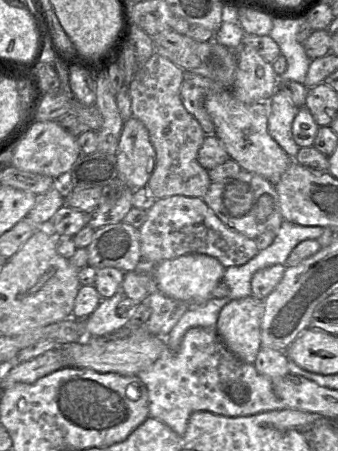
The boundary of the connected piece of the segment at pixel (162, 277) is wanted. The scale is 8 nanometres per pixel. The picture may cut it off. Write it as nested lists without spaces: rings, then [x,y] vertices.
[[[186,254],[163,260],[152,269],[154,289],[162,294],[189,304],[204,303],[212,297],[212,290],[222,281],[225,267],[214,257],[205,254]]]

